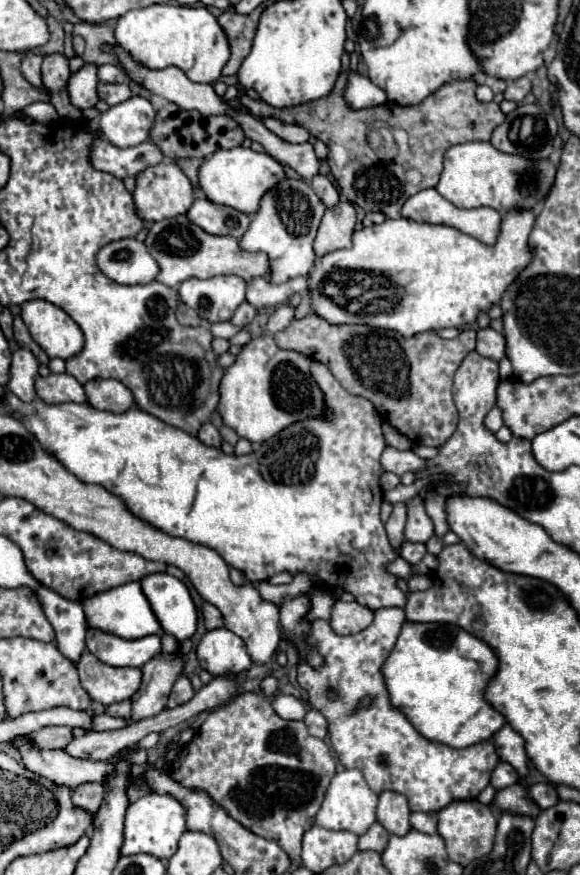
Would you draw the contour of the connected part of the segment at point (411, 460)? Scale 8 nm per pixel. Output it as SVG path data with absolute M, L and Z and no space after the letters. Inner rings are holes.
M386 447L382 453L382 469L392 471L396 475L404 475L406 471L422 471L426 467L426 459L418 457L414 451L400 451L394 447Z

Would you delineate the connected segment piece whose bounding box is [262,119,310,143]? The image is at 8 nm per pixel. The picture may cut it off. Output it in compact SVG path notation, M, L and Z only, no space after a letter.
M262 119L262 123L272 133L276 133L280 139L284 139L288 143L304 143L310 137L310 133L304 127L300 127L300 125L288 125L288 123L282 123L280 119Z

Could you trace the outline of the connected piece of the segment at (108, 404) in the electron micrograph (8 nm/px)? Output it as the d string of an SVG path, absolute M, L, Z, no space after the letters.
M94 379L84 385L88 403L94 409L110 411L110 413L124 413L134 407L132 391L116 381L116 379Z

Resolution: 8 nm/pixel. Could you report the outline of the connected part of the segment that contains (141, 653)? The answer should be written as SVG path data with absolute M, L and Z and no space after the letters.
M88 627L86 647L92 655L112 667L142 667L160 653L160 637L146 635L140 639L122 639L118 635Z

